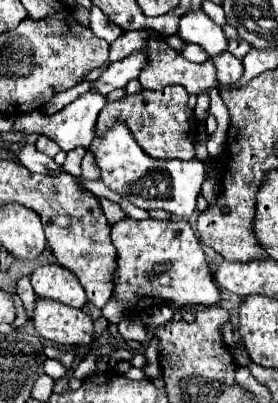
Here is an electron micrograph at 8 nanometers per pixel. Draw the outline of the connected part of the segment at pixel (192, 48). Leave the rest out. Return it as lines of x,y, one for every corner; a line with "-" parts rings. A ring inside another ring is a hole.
184,43
184,47
178,49
176,53
180,53
182,57
186,57
192,63
204,63
210,59
210,55
200,45
190,45
190,43

